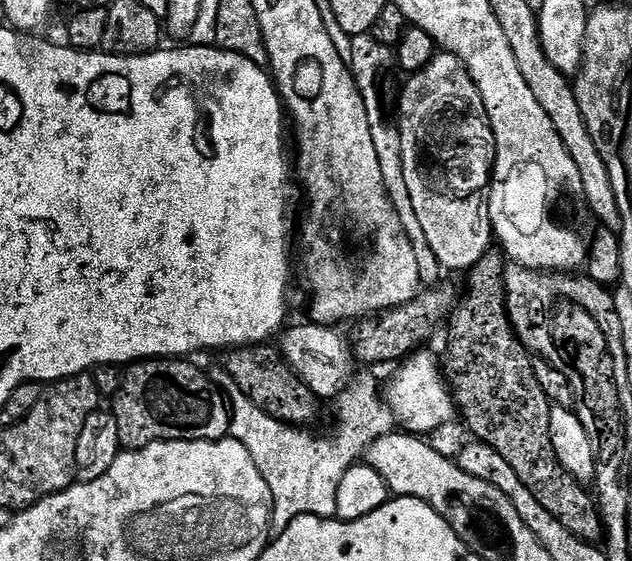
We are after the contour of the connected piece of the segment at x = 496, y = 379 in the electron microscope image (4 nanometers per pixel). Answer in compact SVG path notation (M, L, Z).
M489 251L475 266L467 270L468 298L461 300L452 309L447 322L448 358L442 361L442 369L452 391L452 400L456 403L459 416L464 416L471 436L483 445L494 447L510 467L514 467L514 475L526 483L526 491L581 541L596 543L604 536L600 509L596 498L585 486L581 485L562 463L558 463L558 455L554 455L554 443L550 443L550 411L552 405L546 399L542 387L538 387L538 379L534 379L533 358L523 343L513 333L511 321L507 315L507 303L504 297L504 271L506 261L499 252Z

